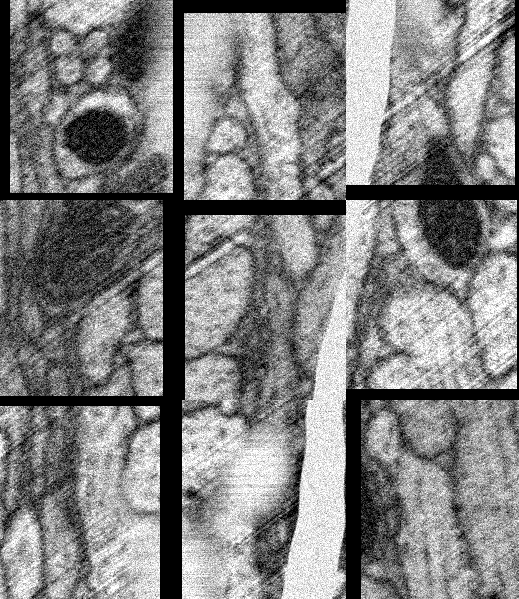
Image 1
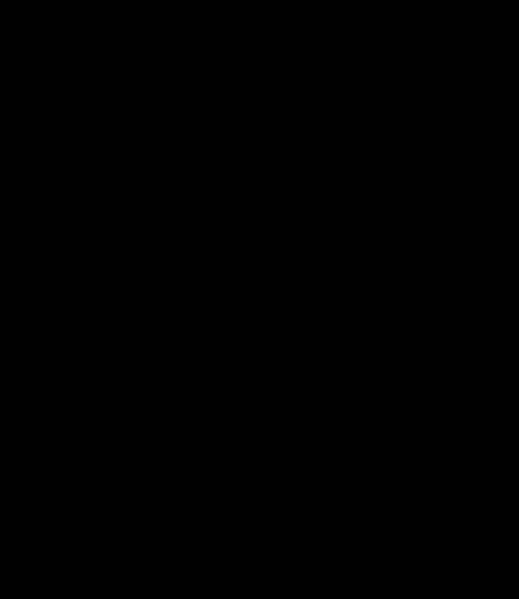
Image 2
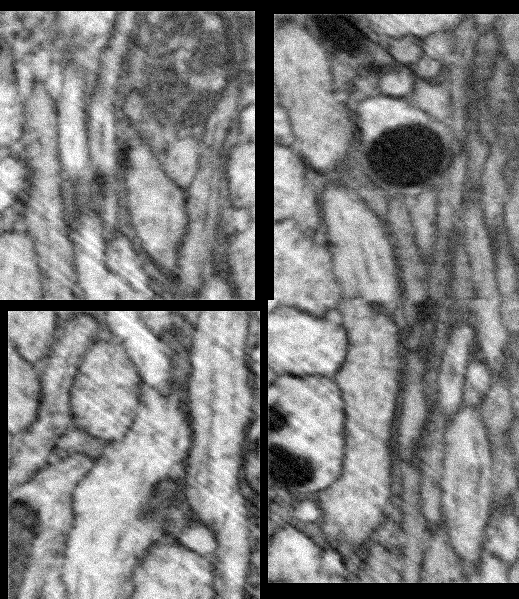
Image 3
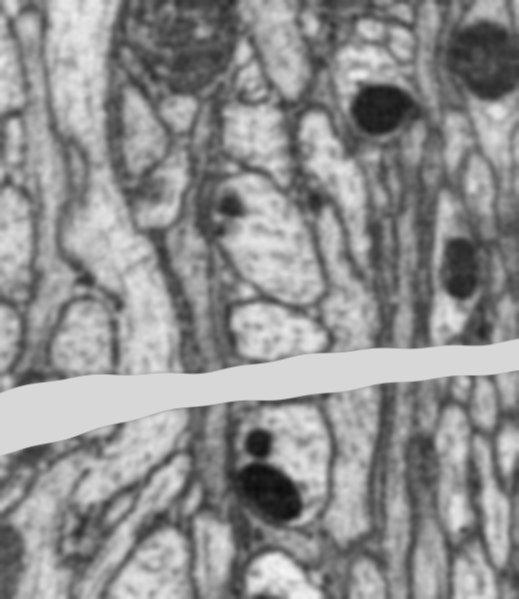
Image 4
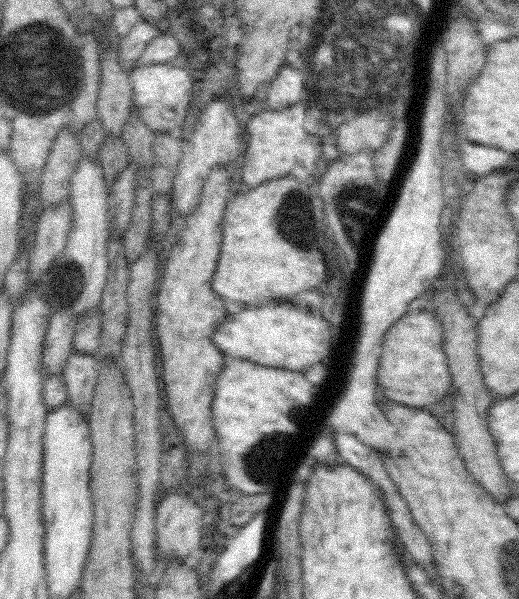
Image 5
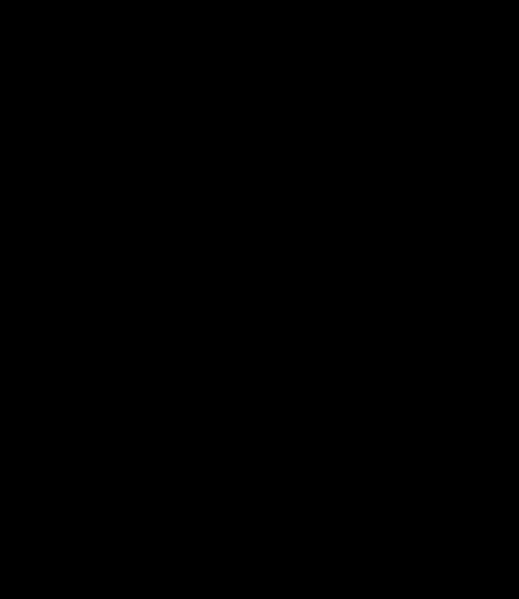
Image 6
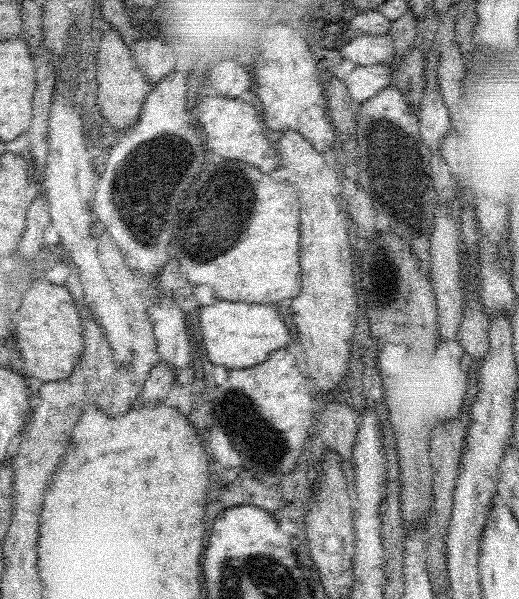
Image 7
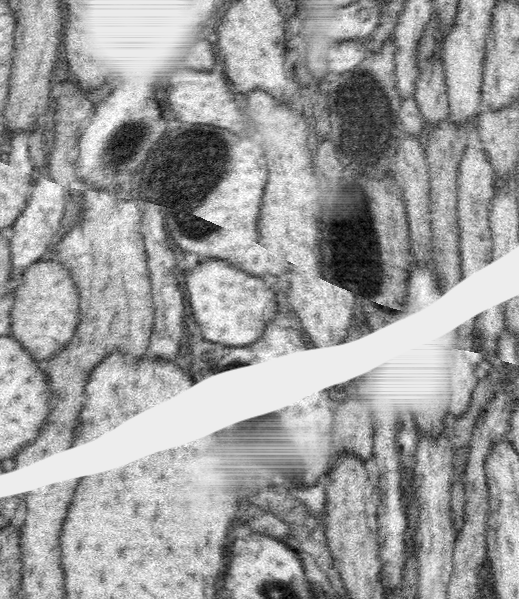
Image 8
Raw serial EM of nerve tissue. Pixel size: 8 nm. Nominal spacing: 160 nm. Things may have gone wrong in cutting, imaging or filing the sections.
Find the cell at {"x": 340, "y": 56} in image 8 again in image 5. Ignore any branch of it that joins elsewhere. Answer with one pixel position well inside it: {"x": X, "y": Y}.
{"x": 163, "y": 91}

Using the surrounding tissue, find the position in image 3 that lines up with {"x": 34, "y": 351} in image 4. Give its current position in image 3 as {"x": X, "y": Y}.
{"x": 45, "y": 389}

